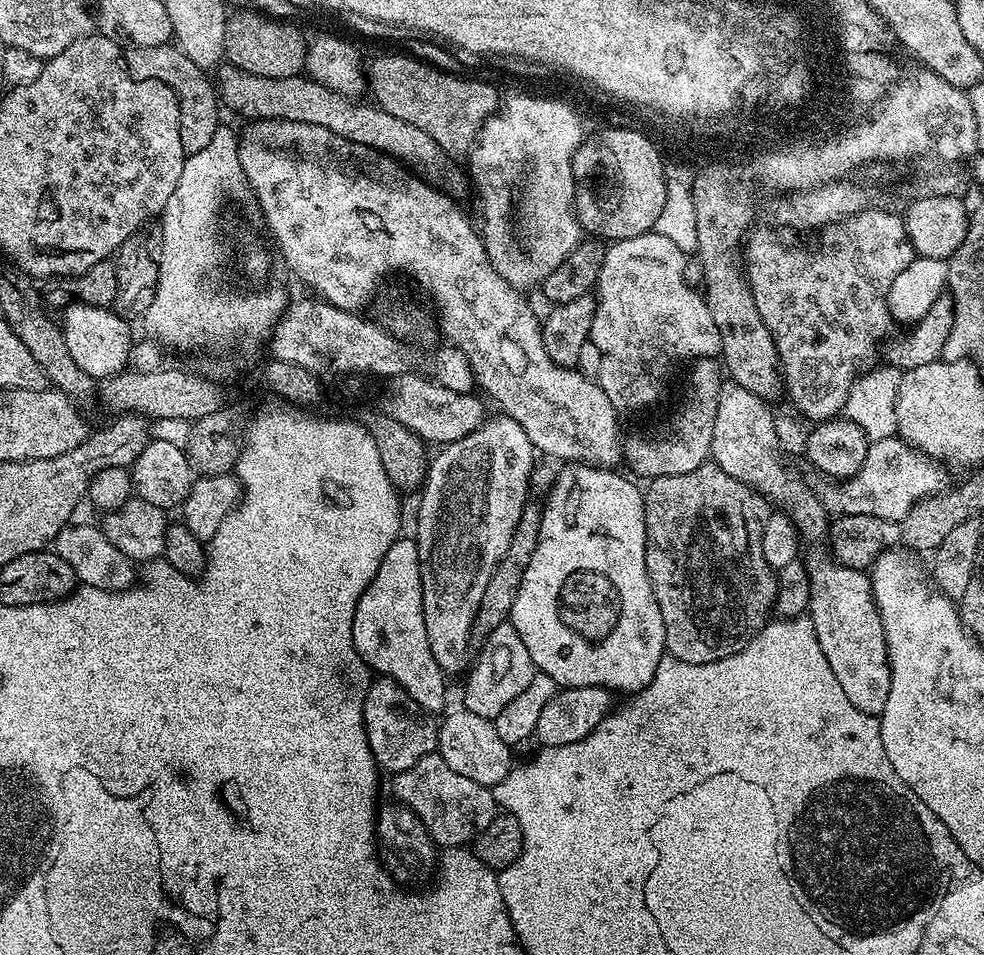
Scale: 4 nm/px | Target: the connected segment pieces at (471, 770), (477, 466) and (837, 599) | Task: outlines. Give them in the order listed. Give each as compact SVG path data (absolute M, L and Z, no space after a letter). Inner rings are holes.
M463 710L451 712L438 724L440 757L446 762L446 766L450 766L450 770L470 778L470 782L478 782L491 789L498 782L502 782L502 778L506 778L506 774L513 768L513 749L506 742L502 742L502 738L498 738L498 730L493 721Z
M496 414L493 420L492 417L485 419L483 424L466 434L466 438L443 445L437 452L440 453L431 457L428 476L419 493L420 509L416 512L414 539L418 548L422 606L430 648L445 674L463 673L469 663L468 648L472 639L472 623L478 614L478 602L482 602L486 582L490 582L494 566L502 562L502 554L506 554L510 538L514 538L518 518L522 518L522 510L530 502L528 479L532 476L534 449L530 438L526 438L526 430L522 430L518 422Z
M831 555L812 556L806 560L809 571L810 596L807 615L814 622L814 634L818 638L818 646L822 646L822 654L826 654L826 662L830 662L830 670L834 670L834 678L842 685L846 698L862 714L879 717L886 706L886 698L890 698L890 666L888 665L888 647L884 641L884 627L876 602L872 599L872 578L867 571L852 569L833 558Z

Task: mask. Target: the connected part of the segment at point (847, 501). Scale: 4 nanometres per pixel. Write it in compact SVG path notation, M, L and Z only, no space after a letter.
M894 435L871 441L866 450L866 462L862 462L862 466L849 480L829 482L827 479L820 478L817 479L817 484L814 484L814 491L824 509L828 511L829 517L866 514L888 520L901 520L916 503L936 495L937 492L945 491L949 481L947 482L948 476L944 471L946 468L941 461L933 460L926 453L911 448L905 440L900 439L899 435Z

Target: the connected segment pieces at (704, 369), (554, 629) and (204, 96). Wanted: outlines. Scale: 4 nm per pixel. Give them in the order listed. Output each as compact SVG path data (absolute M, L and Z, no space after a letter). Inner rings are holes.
M712 358L697 359L691 368L692 373L688 376L688 389L684 392L680 413L672 420L672 436L660 436L657 440L647 440L644 436L636 436L633 440L625 439L623 441L623 459L626 464L628 460L629 466L638 475L644 476L643 478L688 474L698 470L698 466L709 463L712 454L714 418L718 410L722 372L717 361Z
M565 463L564 468L556 476L556 481L552 484L552 489L548 492L548 501L543 501L542 511L540 514L540 533L538 534L538 542L534 546L534 554L530 557L530 566L526 566L526 570L522 574L522 586L518 586L518 598L514 598L514 606L512 607L512 615L510 623L514 626L514 630L518 630L518 634L522 638L522 642L526 642L526 650L530 650L530 658L536 664L539 671L545 672L550 678L554 678L554 682L560 688L581 688L582 686L598 686L599 688L607 688L613 693L628 692L627 694L635 694L641 692L643 688L654 678L654 674L658 670L661 658L666 654L664 647L664 623L662 622L662 610L658 610L658 602L654 598L654 590L650 586L650 578L646 570L646 554L644 548L648 544L646 538L646 522L644 521L644 494L641 485L631 484L624 476L619 476L619 471L610 468L595 468L592 464L574 464Z
M172 42L162 46L124 48L124 61L128 73L135 80L157 80L174 90L178 98L178 134L182 134L182 150L188 156L203 150L209 144L210 138L214 138L214 130L222 126L222 105L217 97L217 85L211 79L208 81L209 73L194 66L194 62L186 58L184 51Z

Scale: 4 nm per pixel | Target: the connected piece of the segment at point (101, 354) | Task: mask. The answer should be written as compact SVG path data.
M75 302L63 309L64 320L62 327L66 338L66 350L70 350L70 358L78 362L78 370L86 370L92 379L103 382L109 377L116 376L129 367L132 359L132 328L125 317L112 308L86 306Z

